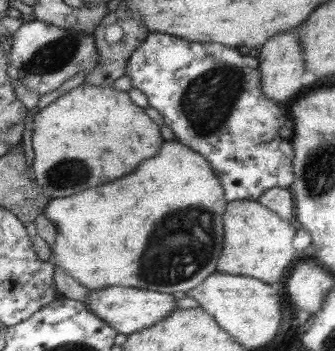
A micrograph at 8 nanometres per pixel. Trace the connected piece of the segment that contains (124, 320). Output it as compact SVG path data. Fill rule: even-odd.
M121 286L91 289L83 303L105 323L113 327L117 333L124 333L125 335L131 335L135 331L143 331L143 329L155 325L159 319L165 319L167 315L171 315L171 311L178 309L173 294Z

